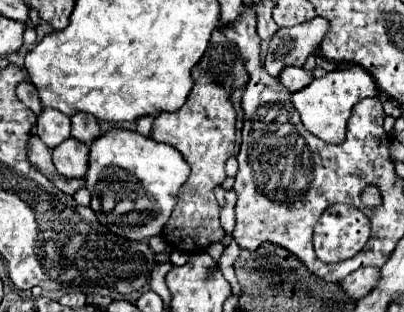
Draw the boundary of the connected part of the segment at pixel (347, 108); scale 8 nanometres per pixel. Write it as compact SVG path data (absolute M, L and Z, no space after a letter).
M352 66L346 70L328 72L322 78L314 78L306 88L294 92L290 100L308 132L312 132L314 136L326 142L342 142L346 136L346 122L350 118L352 106L358 104L362 98L376 96L376 94L378 94L378 88L370 78L370 74L360 66Z

